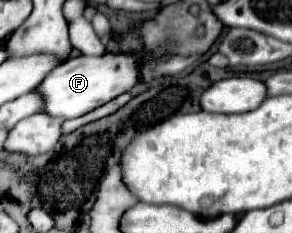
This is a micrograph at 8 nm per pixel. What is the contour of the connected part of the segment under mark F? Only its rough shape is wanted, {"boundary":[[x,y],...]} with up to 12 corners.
{"boundary":[[136,55],[70,57],[34,89],[74,119],[138,83]]}

